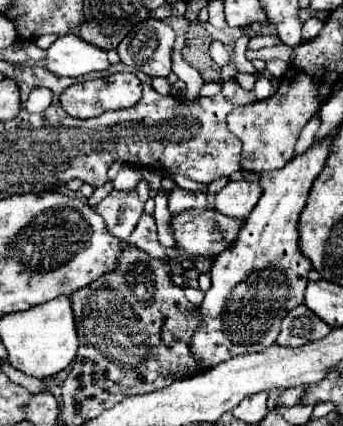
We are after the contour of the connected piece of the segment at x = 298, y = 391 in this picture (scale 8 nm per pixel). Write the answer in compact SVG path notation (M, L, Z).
M307 385L289 387L287 391L283 391L283 395L279 395L277 403L285 405L285 407L295 407L295 405L299 405L299 401L301 401L301 397L303 397L303 393L305 393L305 391L307 391Z

